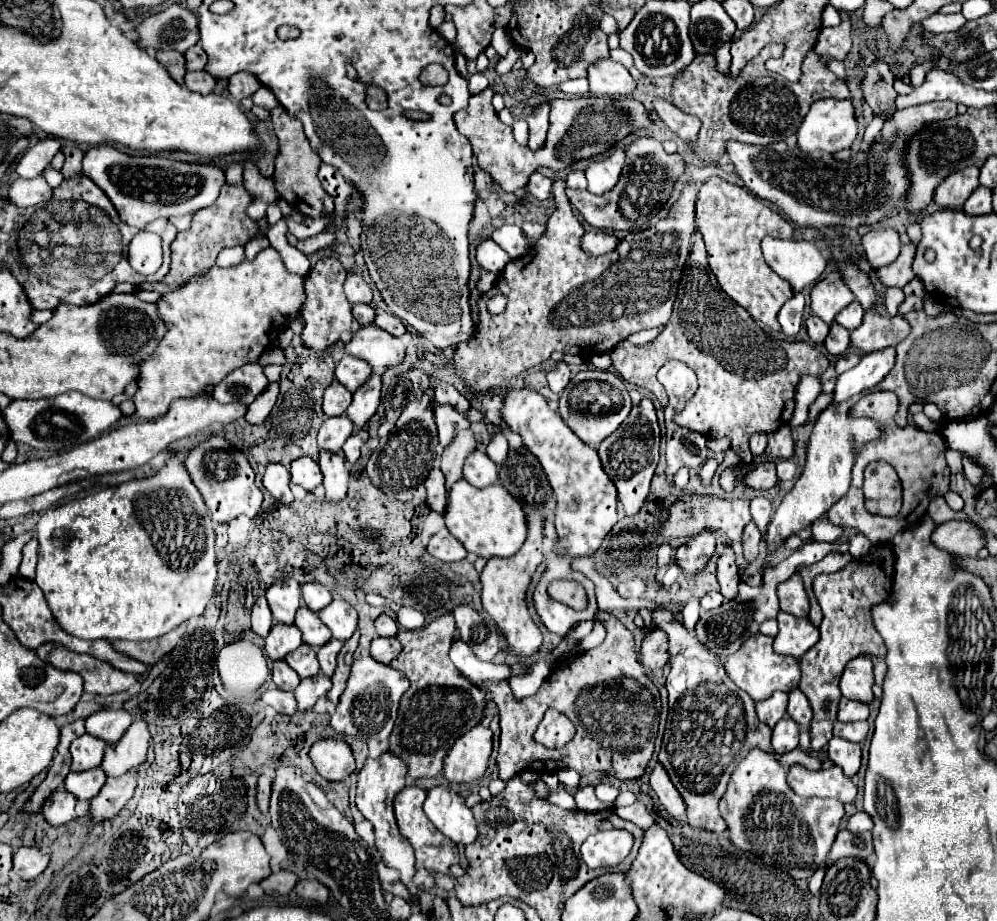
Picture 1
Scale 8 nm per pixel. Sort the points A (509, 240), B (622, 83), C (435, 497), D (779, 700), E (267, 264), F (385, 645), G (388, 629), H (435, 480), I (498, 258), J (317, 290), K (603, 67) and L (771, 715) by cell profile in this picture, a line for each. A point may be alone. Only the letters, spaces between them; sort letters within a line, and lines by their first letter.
A
B K
C H
D L
E
F
G
I
J

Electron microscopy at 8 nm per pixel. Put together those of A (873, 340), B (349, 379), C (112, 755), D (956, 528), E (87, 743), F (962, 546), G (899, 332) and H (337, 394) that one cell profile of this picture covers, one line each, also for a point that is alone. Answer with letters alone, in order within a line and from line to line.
A G
B
C
D F
E
H

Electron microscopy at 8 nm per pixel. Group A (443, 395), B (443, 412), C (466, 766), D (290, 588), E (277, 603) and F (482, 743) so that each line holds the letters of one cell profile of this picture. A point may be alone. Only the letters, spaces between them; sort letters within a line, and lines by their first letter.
A
B
C F
D E

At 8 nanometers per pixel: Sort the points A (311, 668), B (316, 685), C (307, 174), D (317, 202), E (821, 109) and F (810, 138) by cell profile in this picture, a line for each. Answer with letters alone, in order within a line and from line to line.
A
B
C D
E F

